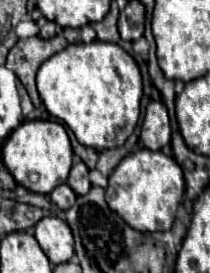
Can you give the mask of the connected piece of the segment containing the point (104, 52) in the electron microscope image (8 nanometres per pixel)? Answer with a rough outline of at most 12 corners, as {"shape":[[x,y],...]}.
{"shape":[[114,43],[38,69],[46,111],[96,151],[124,145],[142,75]]}

